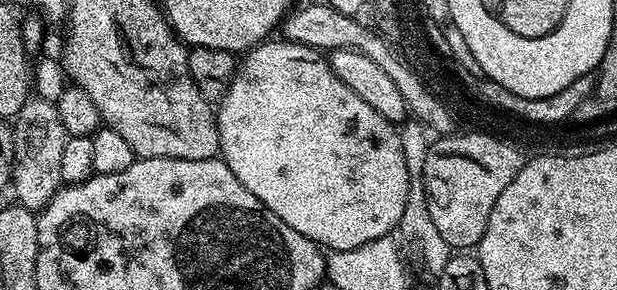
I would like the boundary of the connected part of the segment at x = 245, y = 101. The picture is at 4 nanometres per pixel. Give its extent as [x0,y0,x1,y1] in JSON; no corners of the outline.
[215,40,408,251]

